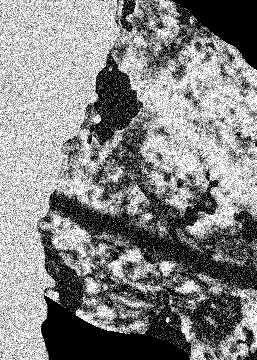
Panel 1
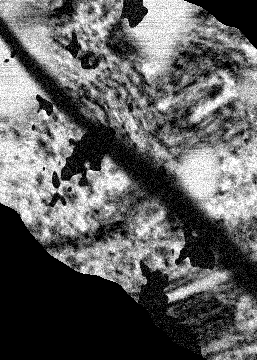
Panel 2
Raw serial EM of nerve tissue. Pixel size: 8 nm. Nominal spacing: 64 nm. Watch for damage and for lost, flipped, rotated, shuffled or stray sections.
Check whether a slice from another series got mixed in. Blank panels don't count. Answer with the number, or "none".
none

